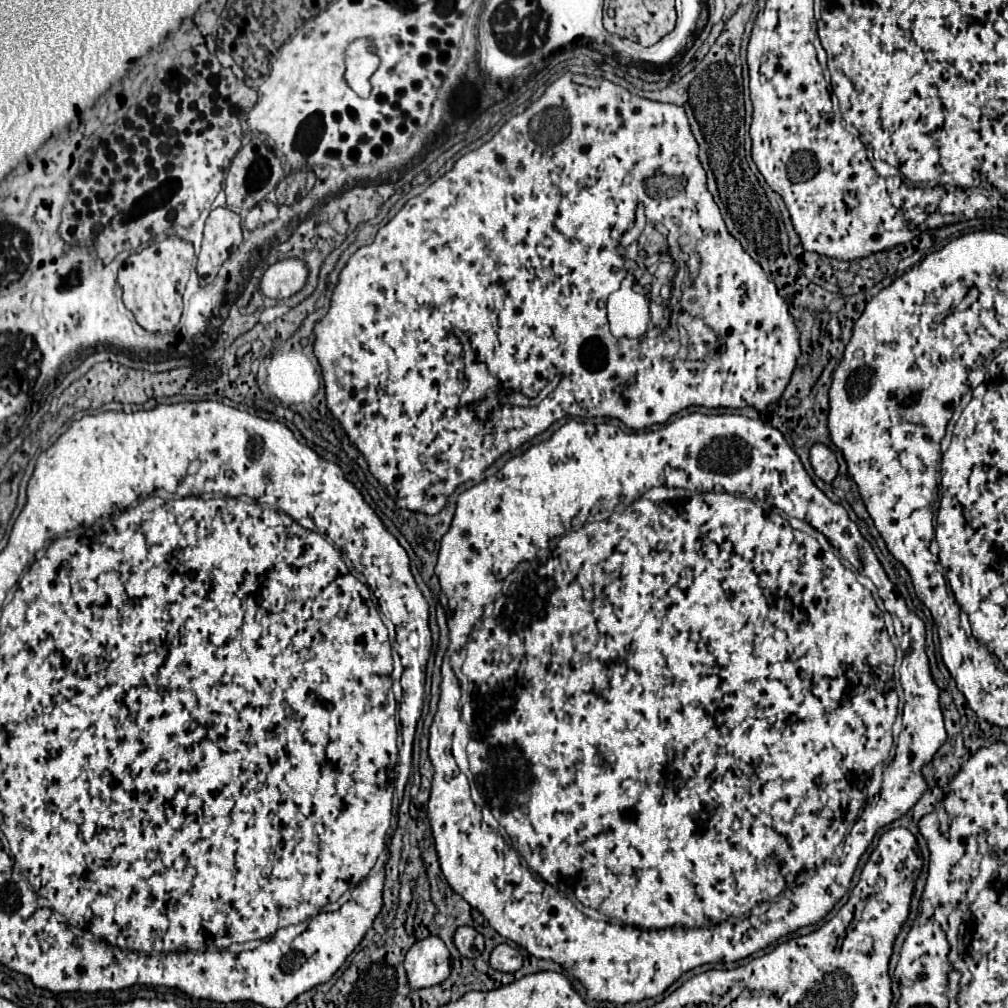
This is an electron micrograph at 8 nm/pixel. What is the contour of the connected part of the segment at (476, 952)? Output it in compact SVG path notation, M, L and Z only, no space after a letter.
M460 926L454 932L454 946L466 958L478 958L484 950L484 936L472 926Z

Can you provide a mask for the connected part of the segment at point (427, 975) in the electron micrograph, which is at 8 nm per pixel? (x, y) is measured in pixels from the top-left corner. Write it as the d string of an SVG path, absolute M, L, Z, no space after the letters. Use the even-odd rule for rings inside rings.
M428 936L408 950L404 968L414 990L436 986L450 976L450 952L438 936Z

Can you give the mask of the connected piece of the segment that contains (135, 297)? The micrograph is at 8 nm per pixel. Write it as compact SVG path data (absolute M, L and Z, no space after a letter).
M170 234L162 240L150 242L144 250L128 256L118 272L118 284L124 292L124 304L134 312L136 322L148 332L170 332L182 314L182 294L190 276L194 260L192 242Z

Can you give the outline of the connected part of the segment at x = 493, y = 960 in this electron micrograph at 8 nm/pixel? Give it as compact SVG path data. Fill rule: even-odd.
M498 944L490 954L490 966L500 972L516 972L522 966L522 954L510 944Z

